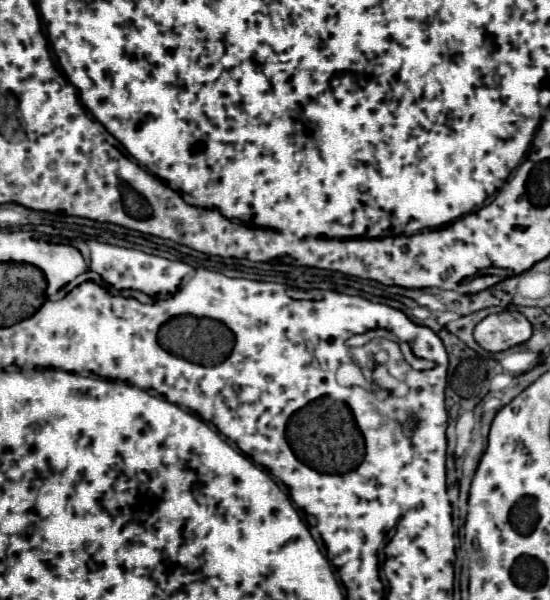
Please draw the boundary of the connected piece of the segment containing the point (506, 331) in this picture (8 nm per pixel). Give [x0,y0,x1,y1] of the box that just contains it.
[475,312,531,352]

